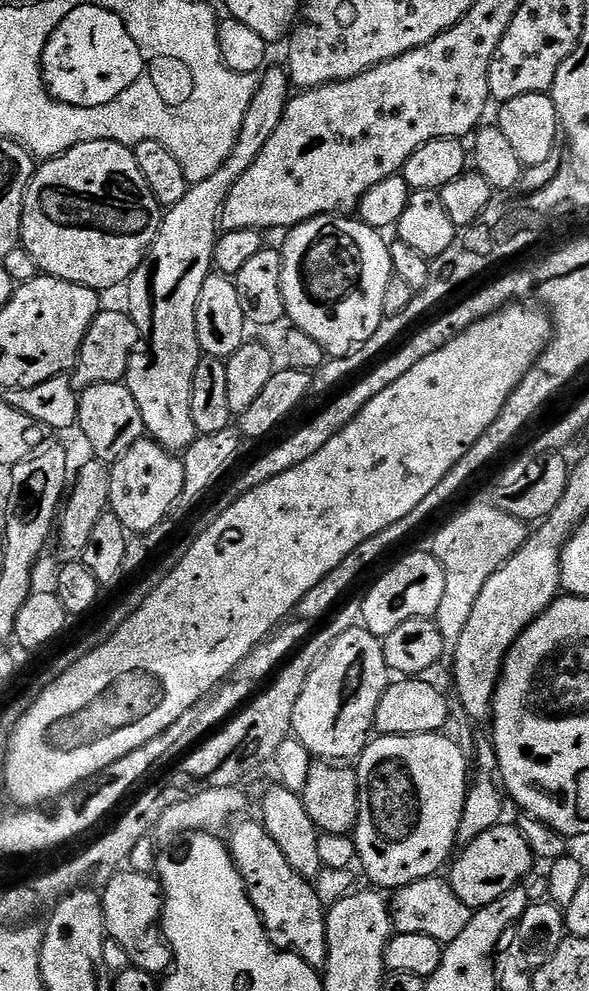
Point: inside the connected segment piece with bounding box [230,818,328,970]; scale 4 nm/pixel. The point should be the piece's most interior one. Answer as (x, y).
(295, 917)

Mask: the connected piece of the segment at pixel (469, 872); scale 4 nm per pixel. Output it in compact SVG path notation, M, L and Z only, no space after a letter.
M507 822L486 830L486 834L463 845L459 852L450 864L450 883L454 894L458 894L458 898L462 898L462 902L466 902L466 906L473 910L484 908L490 902L502 898L502 894L521 887L534 865L534 857L526 838L520 833L519 827L512 825L511 828Z

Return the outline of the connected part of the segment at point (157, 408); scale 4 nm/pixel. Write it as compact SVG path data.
M265 67L259 77L256 93L254 98L250 98L250 106L246 110L246 118L242 118L234 150L226 162L222 162L210 178L195 181L189 187L186 198L161 215L160 229L148 248L148 255L138 270L134 270L126 285L126 311L138 326L140 335L140 343L134 346L128 363L126 383L130 394L134 394L134 402L138 402L145 433L170 452L179 453L189 448L198 435L192 409L194 370L198 370L202 355L196 329L196 311L198 294L202 294L202 282L206 282L206 278L214 272L212 259L222 228L224 203L238 178L254 166L254 158L262 154L262 146L266 146L274 130L278 130L278 122L282 122L282 114L290 99L287 67L272 67Z

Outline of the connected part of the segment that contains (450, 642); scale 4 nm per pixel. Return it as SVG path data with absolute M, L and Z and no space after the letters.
M481 502L460 513L435 536L430 551L443 568L446 585L434 619L442 634L445 651L455 651L483 586L528 540L530 532L526 528L525 521Z

